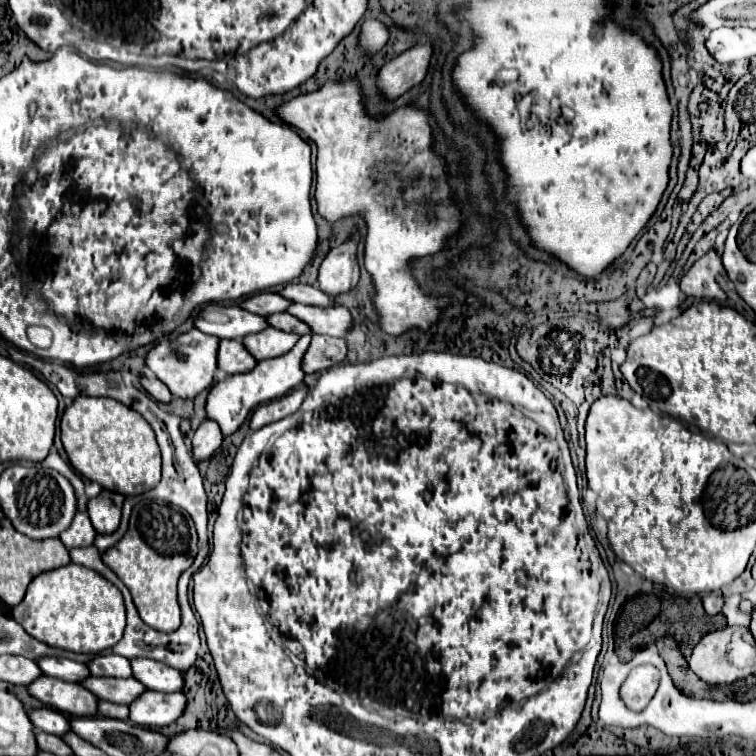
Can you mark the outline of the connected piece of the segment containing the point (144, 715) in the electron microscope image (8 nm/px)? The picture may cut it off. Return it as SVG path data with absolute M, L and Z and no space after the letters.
M145 689L129 705L129 721L143 727L163 727L183 715L187 699L183 693L153 693Z

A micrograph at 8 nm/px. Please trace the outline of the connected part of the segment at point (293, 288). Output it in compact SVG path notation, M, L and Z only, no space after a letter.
M291 283L287 287L283 287L279 291L285 299L293 301L293 303L301 303L303 305L312 305L318 307L335 306L335 298L325 295L319 287L313 285L303 285L303 283Z

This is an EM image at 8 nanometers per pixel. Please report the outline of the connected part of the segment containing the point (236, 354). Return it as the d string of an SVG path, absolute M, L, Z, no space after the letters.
M223 339L219 341L219 349L217 349L217 365L223 373L237 375L243 371L251 371L257 365L257 361L255 357L251 357L251 353L247 353L241 341Z

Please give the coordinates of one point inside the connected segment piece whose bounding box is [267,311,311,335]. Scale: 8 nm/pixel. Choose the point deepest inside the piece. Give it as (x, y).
(283, 321)

